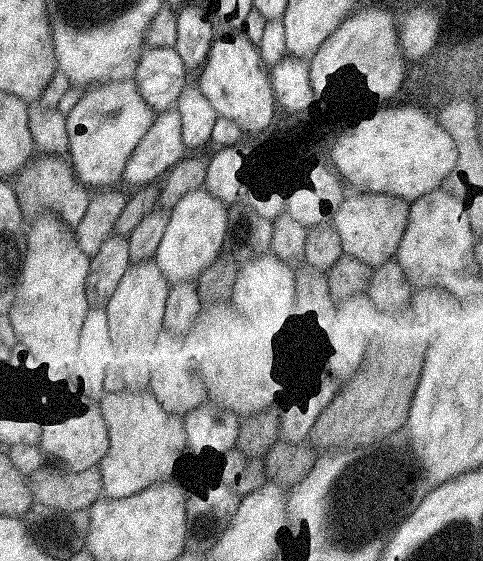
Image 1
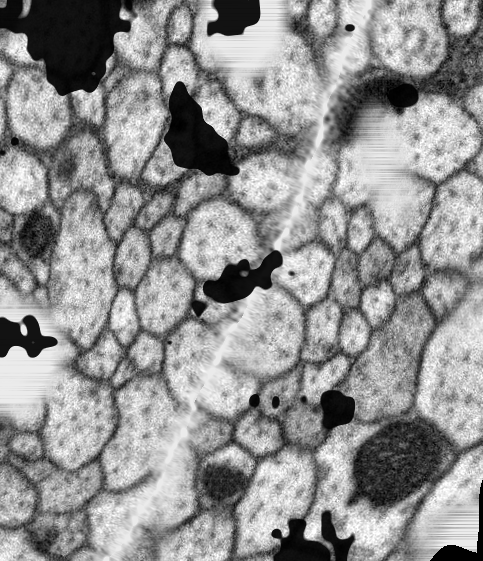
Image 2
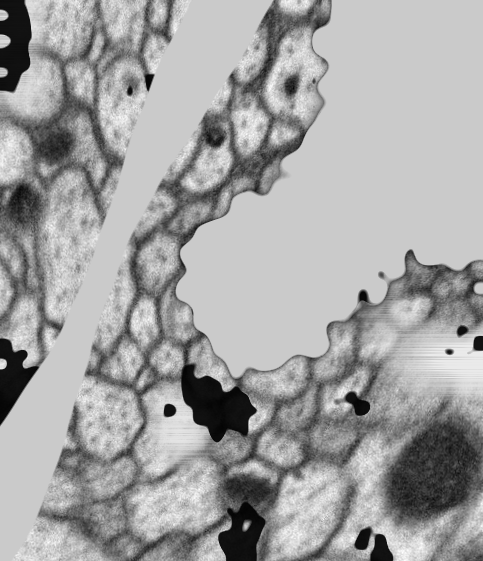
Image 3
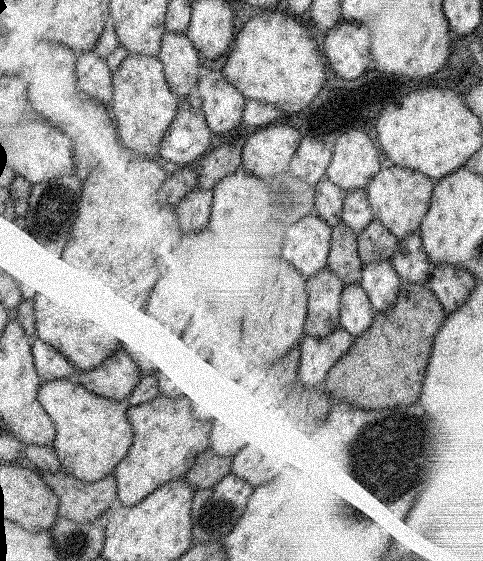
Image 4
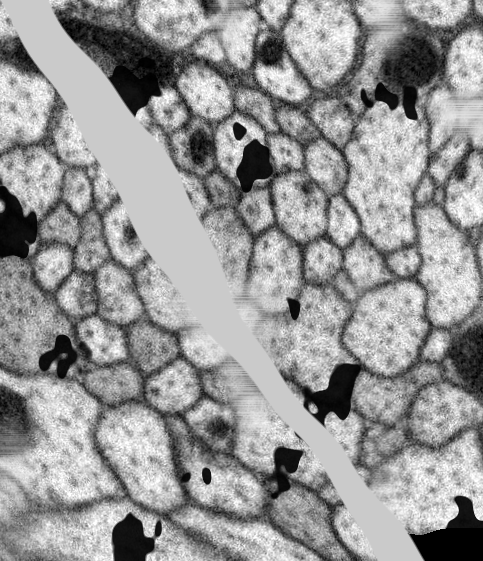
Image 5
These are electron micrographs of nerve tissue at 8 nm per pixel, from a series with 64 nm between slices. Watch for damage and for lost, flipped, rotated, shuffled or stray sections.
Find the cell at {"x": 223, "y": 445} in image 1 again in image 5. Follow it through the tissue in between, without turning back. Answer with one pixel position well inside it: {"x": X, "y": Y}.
{"x": 206, "y": 346}

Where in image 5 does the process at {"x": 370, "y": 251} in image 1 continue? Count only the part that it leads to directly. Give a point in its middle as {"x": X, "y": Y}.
{"x": 33, "y": 180}

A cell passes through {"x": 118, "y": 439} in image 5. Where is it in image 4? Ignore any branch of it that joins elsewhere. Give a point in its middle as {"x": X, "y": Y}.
{"x": 275, "y": 519}

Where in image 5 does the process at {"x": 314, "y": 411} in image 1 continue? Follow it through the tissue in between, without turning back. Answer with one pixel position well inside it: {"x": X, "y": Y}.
{"x": 105, "y": 345}

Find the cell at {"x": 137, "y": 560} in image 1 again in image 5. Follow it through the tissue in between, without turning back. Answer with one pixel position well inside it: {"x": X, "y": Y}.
{"x": 269, "y": 439}

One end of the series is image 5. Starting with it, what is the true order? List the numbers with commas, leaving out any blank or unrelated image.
5, 3, 2, 4, 1

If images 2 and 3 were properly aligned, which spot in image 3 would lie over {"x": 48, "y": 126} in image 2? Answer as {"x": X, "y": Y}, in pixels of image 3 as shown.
{"x": 43, "y": 108}

